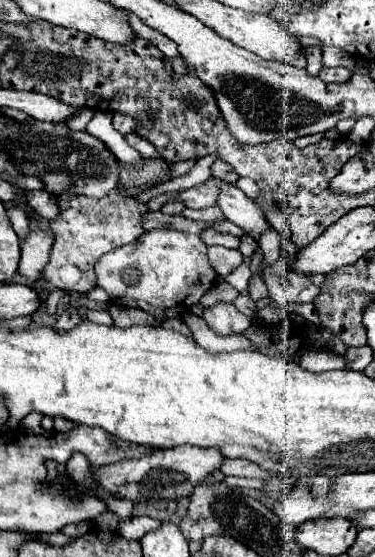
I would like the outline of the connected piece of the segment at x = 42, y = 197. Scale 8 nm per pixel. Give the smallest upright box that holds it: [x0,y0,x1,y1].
[24,190,60,220]

